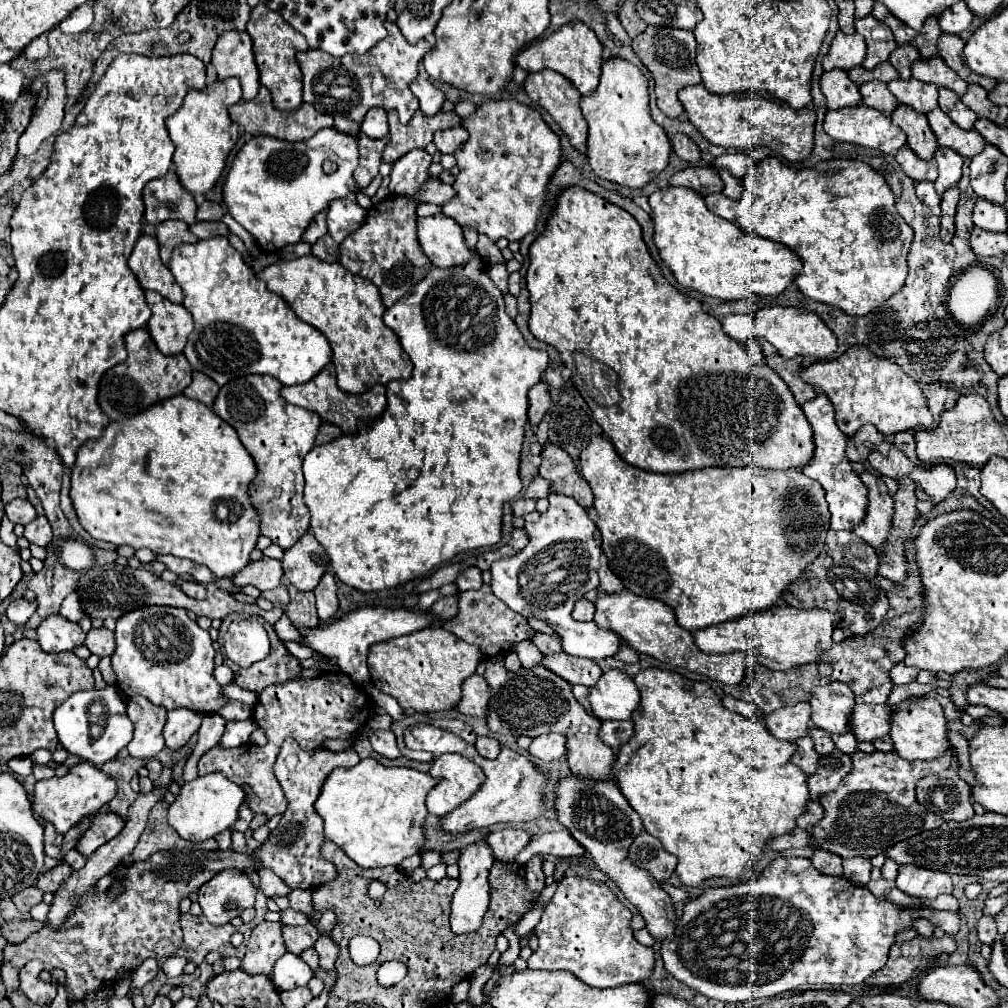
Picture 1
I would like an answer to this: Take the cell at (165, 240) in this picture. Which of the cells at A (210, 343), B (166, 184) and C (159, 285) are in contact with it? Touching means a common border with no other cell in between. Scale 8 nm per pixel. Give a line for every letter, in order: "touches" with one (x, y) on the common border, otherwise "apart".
A: touches (176, 246)
B: touches (174, 219)
C: touches (159, 252)

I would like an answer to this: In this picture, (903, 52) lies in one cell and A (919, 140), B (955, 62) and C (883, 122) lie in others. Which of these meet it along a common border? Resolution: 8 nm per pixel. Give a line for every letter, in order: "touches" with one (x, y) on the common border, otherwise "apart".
A: apart
B: apart
C: apart

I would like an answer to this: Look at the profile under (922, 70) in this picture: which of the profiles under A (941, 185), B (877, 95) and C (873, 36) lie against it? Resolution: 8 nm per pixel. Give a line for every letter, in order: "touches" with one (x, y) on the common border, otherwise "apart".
A: apart
B: apart
C: apart

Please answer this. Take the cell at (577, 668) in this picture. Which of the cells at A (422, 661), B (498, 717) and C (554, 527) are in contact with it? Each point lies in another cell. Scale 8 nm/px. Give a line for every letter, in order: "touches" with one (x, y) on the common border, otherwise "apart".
A: apart
B: touches (555, 674)
C: touches (579, 657)

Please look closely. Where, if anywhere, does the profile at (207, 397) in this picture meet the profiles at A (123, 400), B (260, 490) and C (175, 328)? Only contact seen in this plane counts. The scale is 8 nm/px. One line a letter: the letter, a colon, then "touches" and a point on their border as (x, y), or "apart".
A: touches (190, 382)
B: touches (215, 398)
C: apart

